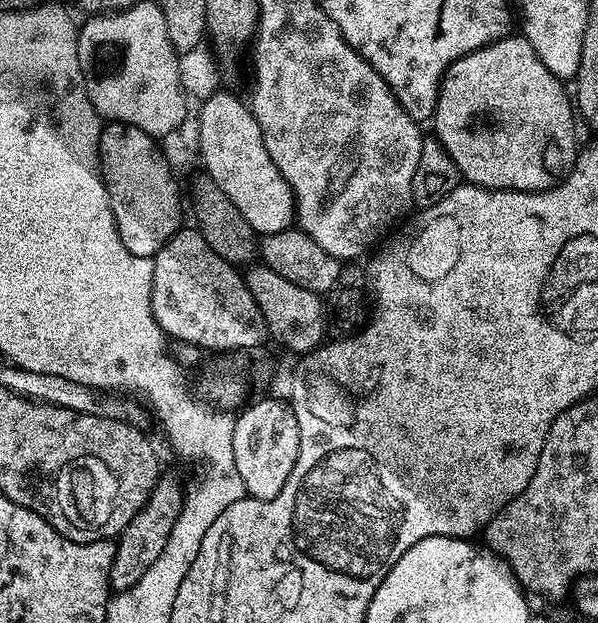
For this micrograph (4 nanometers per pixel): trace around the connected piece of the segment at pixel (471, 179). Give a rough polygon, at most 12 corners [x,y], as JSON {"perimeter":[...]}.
{"perimeter":[[511,33],[444,73],[467,184],[548,191],[580,150],[563,80]]}

